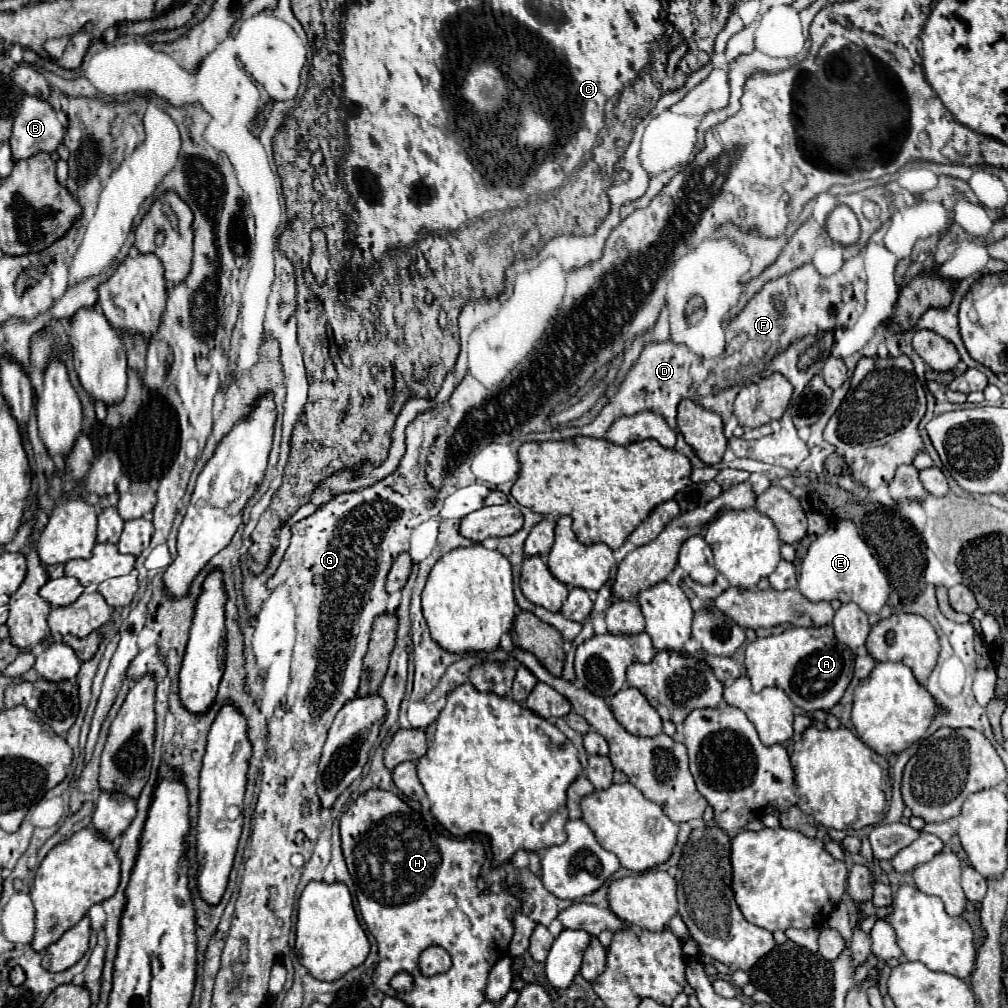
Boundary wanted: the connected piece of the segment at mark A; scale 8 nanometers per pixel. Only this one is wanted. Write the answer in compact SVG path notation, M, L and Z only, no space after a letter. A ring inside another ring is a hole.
M832 626L822 628L790 628L782 634L756 638L746 648L746 670L752 680L752 690L760 692L764 686L776 686L806 712L836 706L848 688L854 672L854 654L846 644L838 642Z

